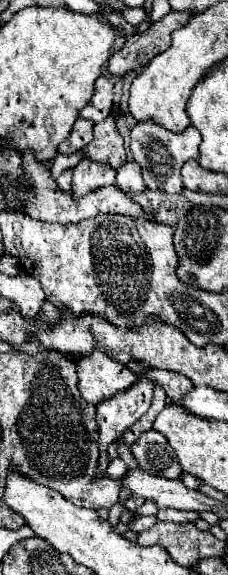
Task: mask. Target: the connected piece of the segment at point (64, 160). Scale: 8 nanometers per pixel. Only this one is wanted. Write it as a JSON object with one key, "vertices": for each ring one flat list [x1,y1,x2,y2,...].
{"vertices":[[77,151,72,154,62,154,58,153,54,159,53,166,51,166,51,174,54,180,56,181,60,174,68,169,73,168,78,164,78,162,82,159,82,152]]}

